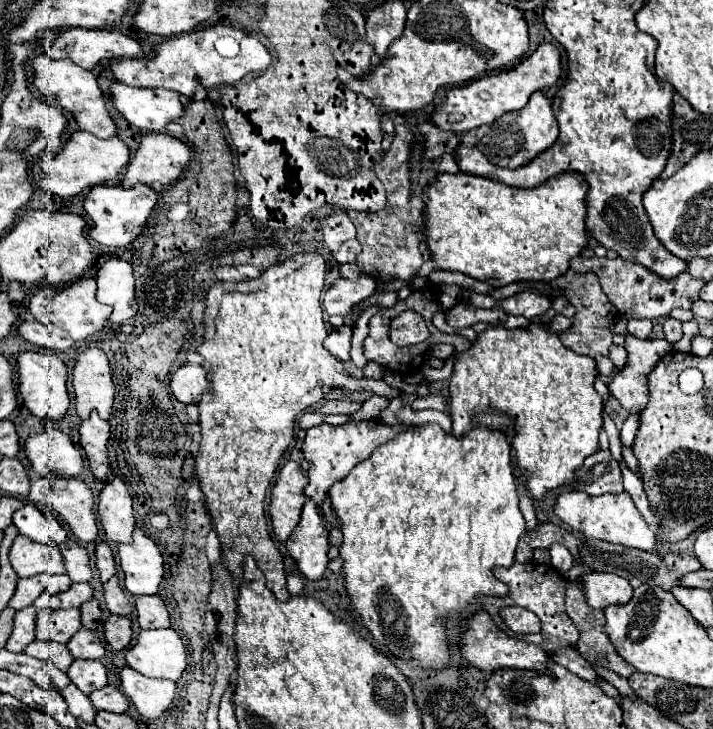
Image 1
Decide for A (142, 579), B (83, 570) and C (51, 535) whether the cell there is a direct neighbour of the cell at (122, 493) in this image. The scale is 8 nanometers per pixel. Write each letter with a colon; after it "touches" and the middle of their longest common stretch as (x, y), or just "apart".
A: touches (127, 542)
B: apart
C: apart

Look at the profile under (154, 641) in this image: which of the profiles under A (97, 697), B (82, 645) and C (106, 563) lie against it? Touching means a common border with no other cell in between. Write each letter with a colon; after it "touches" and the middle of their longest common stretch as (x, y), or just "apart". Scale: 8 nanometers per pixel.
A: apart
B: apart
C: apart

